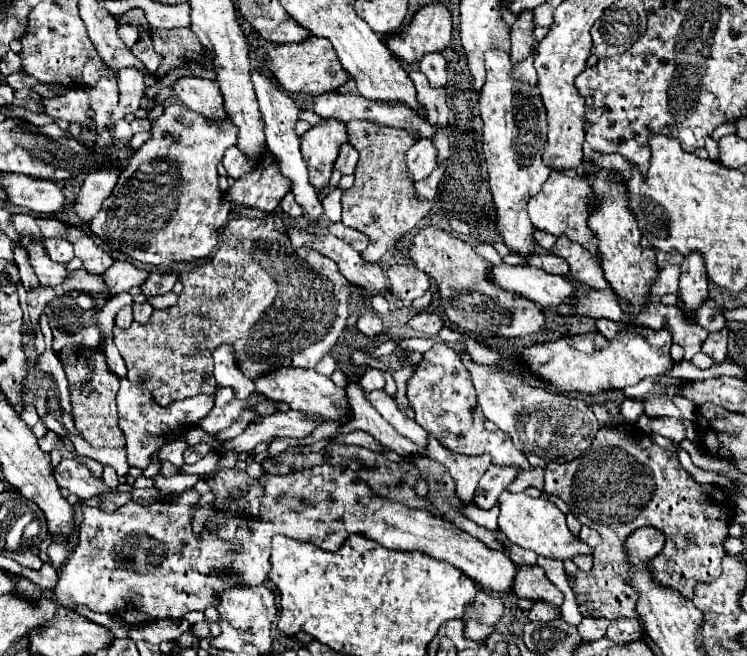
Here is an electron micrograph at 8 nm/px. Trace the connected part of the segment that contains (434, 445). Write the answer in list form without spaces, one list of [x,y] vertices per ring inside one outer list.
[[[430,438],[428,450],[426,450],[428,458],[434,458],[438,462],[442,462],[454,482],[456,482],[456,494],[464,500],[470,502],[474,498],[474,490],[478,486],[478,480],[482,478],[482,474],[488,470],[488,466],[492,464],[490,454],[480,454],[480,456],[464,456],[464,454],[456,454],[446,450],[438,440]]]

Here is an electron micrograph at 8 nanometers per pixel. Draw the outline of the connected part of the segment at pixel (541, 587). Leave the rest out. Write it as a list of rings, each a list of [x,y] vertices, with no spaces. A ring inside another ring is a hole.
[[[520,566],[518,568],[518,578],[514,580],[514,594],[518,598],[544,600],[544,602],[550,602],[550,604],[556,604],[556,606],[562,604],[562,592],[544,576],[544,570],[540,566]]]

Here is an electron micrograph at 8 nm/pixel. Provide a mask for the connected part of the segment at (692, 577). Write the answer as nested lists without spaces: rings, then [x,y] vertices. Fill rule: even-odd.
[[[630,424],[602,426],[596,438],[600,438],[600,446],[596,444],[596,450],[588,450],[586,454],[578,456],[574,462],[566,462],[566,464],[550,462],[544,474],[544,490],[566,500],[570,510],[574,510],[574,516],[578,518],[578,522],[594,528],[602,536],[602,542],[594,548],[592,570],[586,574],[578,570],[574,584],[570,580],[570,586],[578,598],[582,614],[594,616],[594,618],[608,618],[608,620],[638,618],[636,598],[640,594],[636,588],[628,584],[630,558],[626,556],[628,554],[626,538],[644,526],[654,526],[666,536],[666,544],[662,552],[648,562],[650,574],[658,584],[662,582],[662,586],[674,588],[682,596],[692,600],[692,590],[698,582],[710,582],[720,576],[720,560],[726,554],[724,540],[730,536],[728,534],[728,520],[730,520],[728,494],[720,486],[716,486],[716,494],[714,494],[712,484],[698,484],[696,480],[692,480],[692,476],[680,466],[678,456],[674,452],[654,444],[652,438],[646,438],[646,434],[642,434],[642,430],[638,430],[636,426],[630,426]],[[686,534],[694,534],[694,540],[690,542]]]

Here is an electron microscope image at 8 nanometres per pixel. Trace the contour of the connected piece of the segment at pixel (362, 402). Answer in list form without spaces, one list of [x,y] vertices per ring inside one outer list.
[[[350,380],[350,396],[348,396],[350,408],[354,412],[354,418],[350,424],[340,426],[340,434],[350,434],[356,430],[364,430],[368,434],[372,434],[382,446],[392,448],[394,452],[398,452],[400,456],[410,456],[410,454],[424,454],[414,442],[410,442],[408,438],[400,436],[378,412],[376,408],[372,408],[372,404],[366,400],[364,392],[360,390],[360,386]]]

